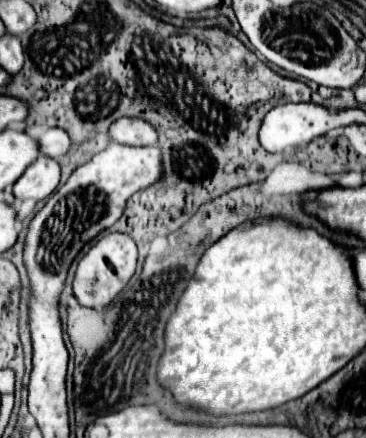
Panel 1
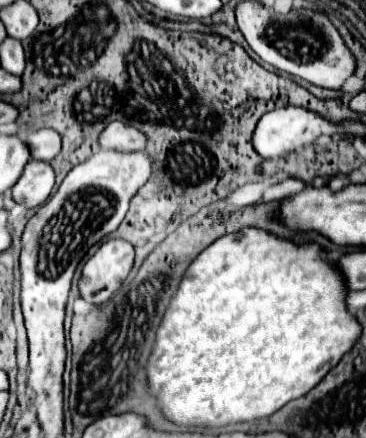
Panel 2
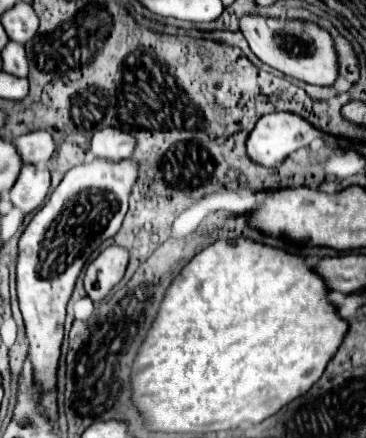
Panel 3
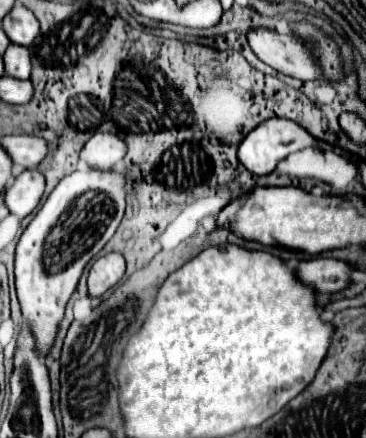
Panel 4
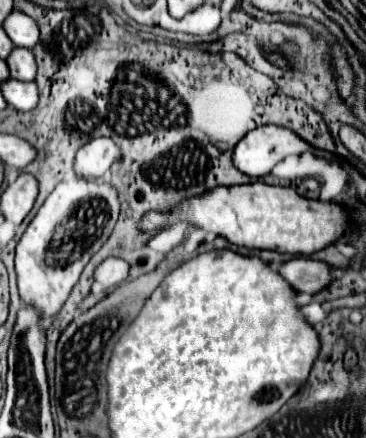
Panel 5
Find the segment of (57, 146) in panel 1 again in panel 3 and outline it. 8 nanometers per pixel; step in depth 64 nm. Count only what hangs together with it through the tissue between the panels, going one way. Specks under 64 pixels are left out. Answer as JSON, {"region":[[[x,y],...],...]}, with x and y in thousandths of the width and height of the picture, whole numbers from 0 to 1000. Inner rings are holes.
{"region":[[[82,301],[49,315],[33,315],[33,329],[44,329],[44,342],[55,347],[60,374],[120,374],[148,347],[148,320],[131,301]]]}

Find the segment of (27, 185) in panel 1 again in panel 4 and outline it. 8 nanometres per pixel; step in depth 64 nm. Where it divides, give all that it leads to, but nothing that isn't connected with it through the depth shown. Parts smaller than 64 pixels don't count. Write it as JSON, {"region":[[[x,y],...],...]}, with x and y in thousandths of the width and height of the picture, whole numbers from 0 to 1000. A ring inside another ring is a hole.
{"region":[[[66,388],[16,434],[11,461],[27,489],[71,498],[109,461],[120,438],[120,402],[104,388]]]}

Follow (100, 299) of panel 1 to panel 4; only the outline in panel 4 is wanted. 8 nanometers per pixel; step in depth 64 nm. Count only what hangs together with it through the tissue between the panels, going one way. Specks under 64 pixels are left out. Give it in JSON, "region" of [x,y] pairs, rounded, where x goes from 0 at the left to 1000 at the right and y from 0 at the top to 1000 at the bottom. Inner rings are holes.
{"region":[[[301,575],[251,603],[246,626],[240,626],[240,653],[246,662],[290,667],[333,639],[339,621],[344,621],[339,584]]]}

